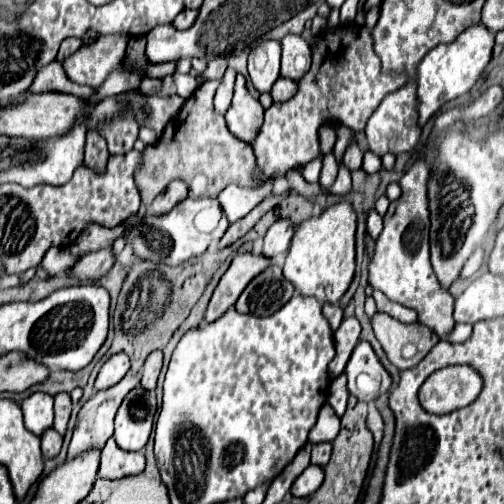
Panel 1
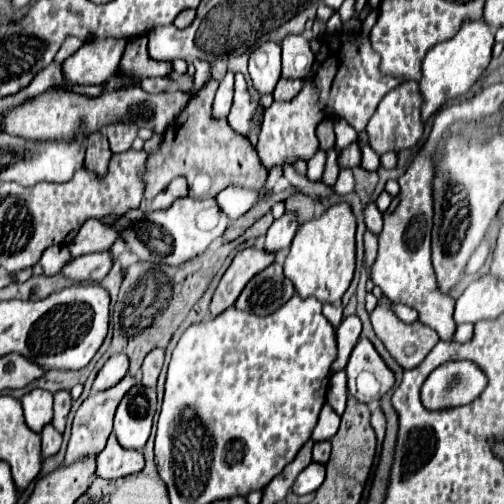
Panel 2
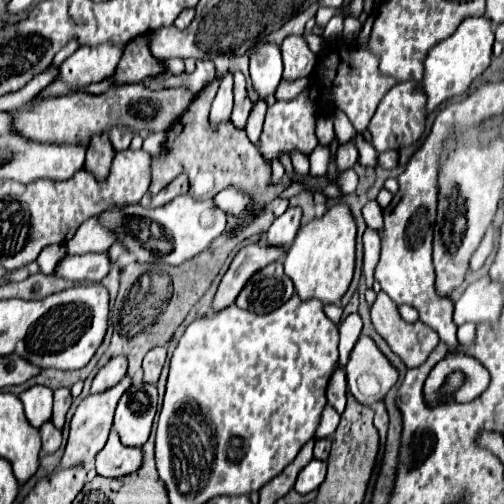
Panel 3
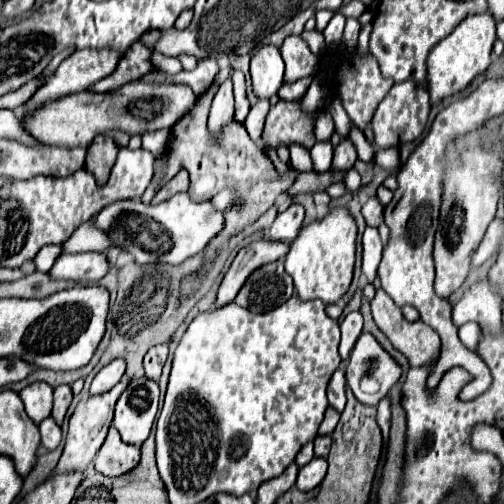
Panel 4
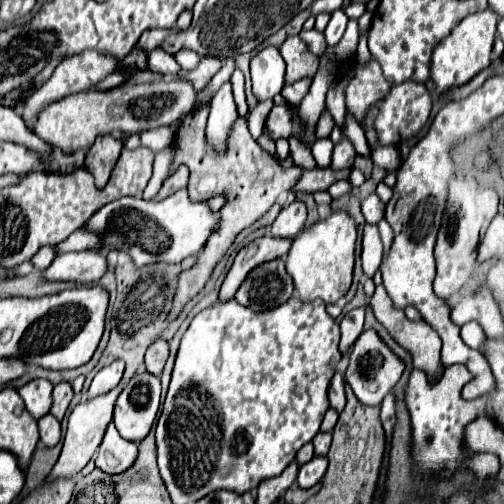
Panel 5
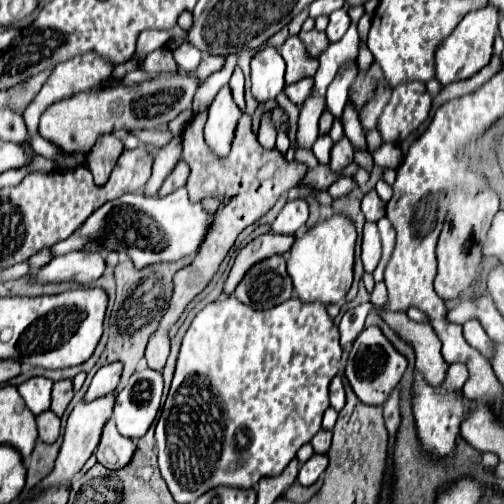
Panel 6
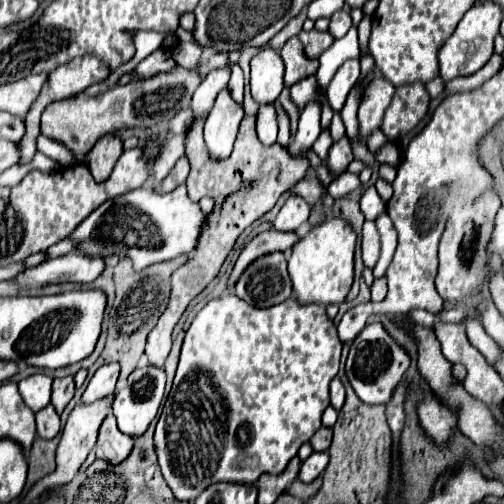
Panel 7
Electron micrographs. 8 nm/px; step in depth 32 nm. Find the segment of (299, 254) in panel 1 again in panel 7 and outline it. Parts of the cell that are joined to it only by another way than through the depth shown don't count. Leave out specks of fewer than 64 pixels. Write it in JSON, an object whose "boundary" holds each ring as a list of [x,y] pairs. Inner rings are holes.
{"boundary":[[[328,218],[314,226],[304,238],[300,238],[290,252],[288,272],[292,278],[294,294],[300,304],[342,304],[354,276],[354,246],[356,232],[344,218]]]}

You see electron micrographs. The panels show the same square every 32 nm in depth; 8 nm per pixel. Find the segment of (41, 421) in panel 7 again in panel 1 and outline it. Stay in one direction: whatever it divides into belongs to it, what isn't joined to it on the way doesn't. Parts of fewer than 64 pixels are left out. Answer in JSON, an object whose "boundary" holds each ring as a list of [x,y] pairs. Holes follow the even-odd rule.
{"boundary":[[[54,428],[46,430],[44,436],[42,436],[42,454],[44,454],[44,458],[56,458],[60,448],[62,448],[62,436]]]}

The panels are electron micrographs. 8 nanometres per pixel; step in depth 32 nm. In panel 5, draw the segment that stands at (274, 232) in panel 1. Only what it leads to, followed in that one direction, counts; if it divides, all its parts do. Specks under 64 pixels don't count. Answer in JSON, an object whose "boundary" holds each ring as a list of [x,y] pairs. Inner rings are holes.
{"boundary":[[[294,200],[288,208],[284,208],[274,224],[270,226],[270,234],[274,238],[290,238],[294,240],[296,234],[304,228],[306,222],[306,206],[298,200]]]}

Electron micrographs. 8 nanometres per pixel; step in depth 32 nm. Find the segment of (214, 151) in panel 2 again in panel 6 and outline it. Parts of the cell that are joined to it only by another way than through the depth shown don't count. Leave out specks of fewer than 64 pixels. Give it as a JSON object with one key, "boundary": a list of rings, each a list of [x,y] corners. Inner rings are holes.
{"boundary":[[[200,112],[200,114],[194,114],[186,122],[186,126],[182,130],[180,160],[184,160],[190,166],[190,180],[188,180],[190,200],[200,202],[202,198],[212,196],[212,198],[218,198],[222,204],[220,204],[220,210],[214,216],[214,224],[212,224],[212,228],[206,236],[206,240],[202,242],[200,252],[196,254],[194,262],[188,268],[182,268],[180,272],[176,272],[174,294],[172,294],[172,300],[170,300],[170,308],[164,314],[158,332],[148,342],[148,348],[146,348],[148,368],[154,368],[158,372],[164,368],[168,352],[170,352],[170,338],[168,338],[170,326],[180,318],[186,304],[206,288],[210,278],[216,274],[220,262],[228,254],[230,246],[234,244],[236,236],[246,226],[250,226],[258,218],[262,218],[276,204],[278,196],[282,192],[288,192],[290,188],[294,188],[302,180],[302,176],[306,174],[304,164],[300,164],[300,162],[288,164],[286,158],[278,150],[266,150],[266,148],[260,146],[258,138],[252,132],[250,116],[242,116],[240,124],[236,126],[236,136],[232,140],[230,154],[226,158],[220,158],[220,156],[212,154],[204,140],[204,120],[206,120],[206,112]]]}

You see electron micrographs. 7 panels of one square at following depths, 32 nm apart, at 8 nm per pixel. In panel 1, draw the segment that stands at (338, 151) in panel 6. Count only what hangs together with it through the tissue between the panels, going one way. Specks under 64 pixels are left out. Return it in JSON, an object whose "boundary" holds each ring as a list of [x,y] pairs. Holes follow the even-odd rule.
{"boundary":[[[352,142],[352,144],[346,148],[342,162],[344,162],[344,166],[346,166],[350,172],[354,172],[354,170],[360,170],[360,168],[362,168],[362,156],[364,156],[364,150],[362,150],[356,142]]]}

